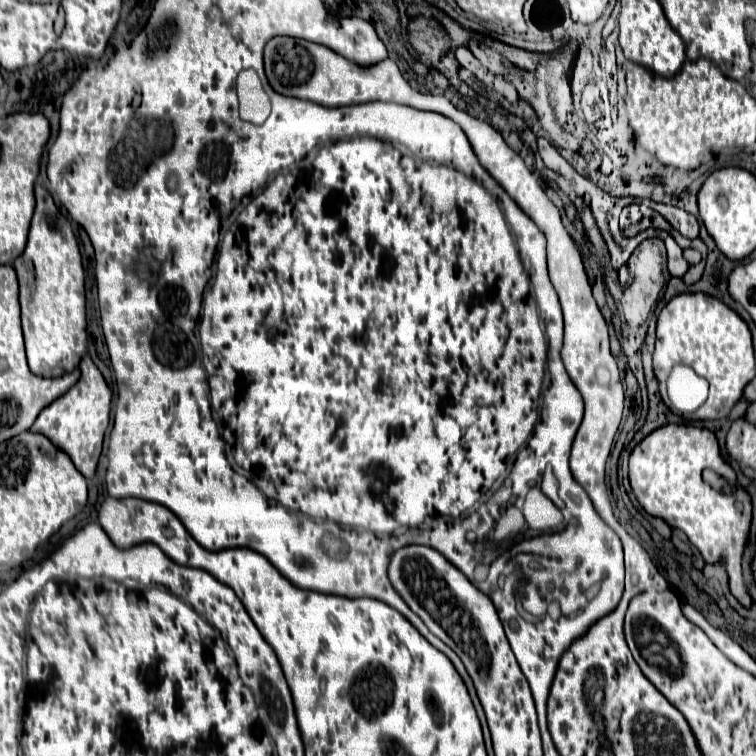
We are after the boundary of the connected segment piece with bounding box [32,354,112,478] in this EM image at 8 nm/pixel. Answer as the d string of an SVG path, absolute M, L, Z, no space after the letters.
M86 354L80 362L80 380L38 414L32 430L48 436L60 450L64 450L72 458L74 466L82 472L84 478L92 478L102 452L104 432L110 422L110 404L112 392L96 364Z

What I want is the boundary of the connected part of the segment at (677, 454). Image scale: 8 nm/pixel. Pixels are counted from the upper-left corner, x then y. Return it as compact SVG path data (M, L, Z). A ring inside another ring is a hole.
M666 424L648 434L630 454L630 484L642 504L642 508L660 516L672 528L680 528L690 542L700 550L706 564L716 564L726 556L728 586L732 596L744 606L752 606L752 598L744 588L742 578L742 552L748 542L752 522L750 494L738 488L736 472L720 456L720 446L708 428L696 428L686 424ZM712 468L722 476L724 488L714 490L702 480L702 470Z

